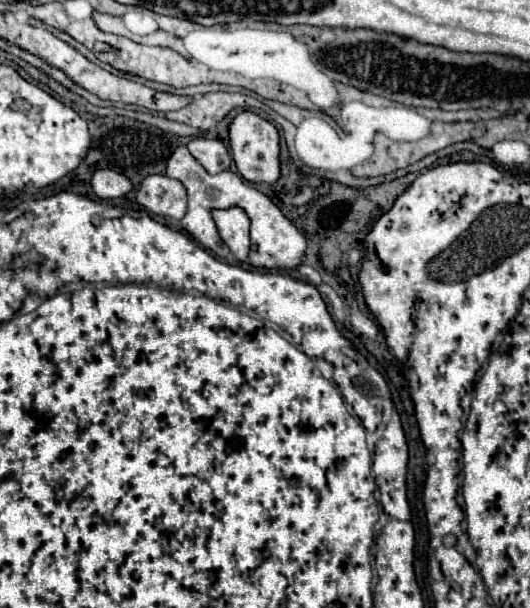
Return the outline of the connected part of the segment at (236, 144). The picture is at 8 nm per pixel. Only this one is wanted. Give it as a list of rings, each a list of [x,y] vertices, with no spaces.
[[[239,111],[229,125],[229,145],[233,153],[233,161],[243,175],[243,179],[251,183],[275,183],[281,175],[281,135],[277,127],[263,119],[253,111]]]

